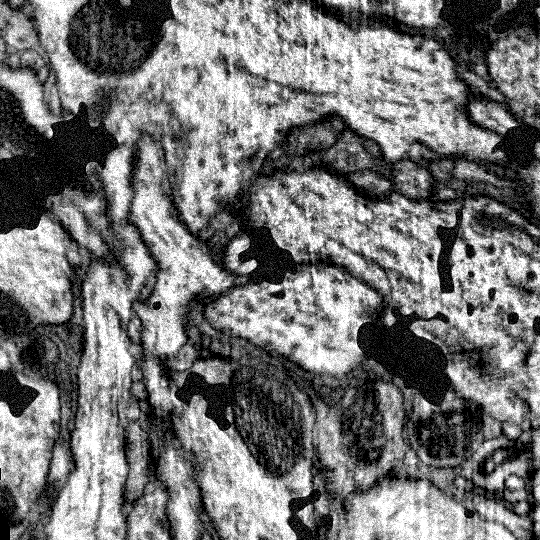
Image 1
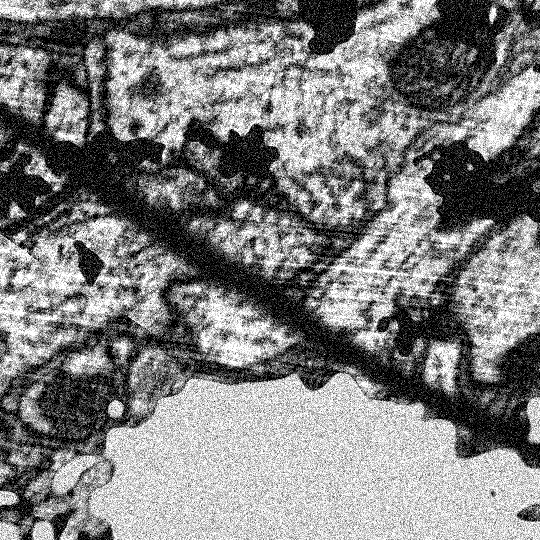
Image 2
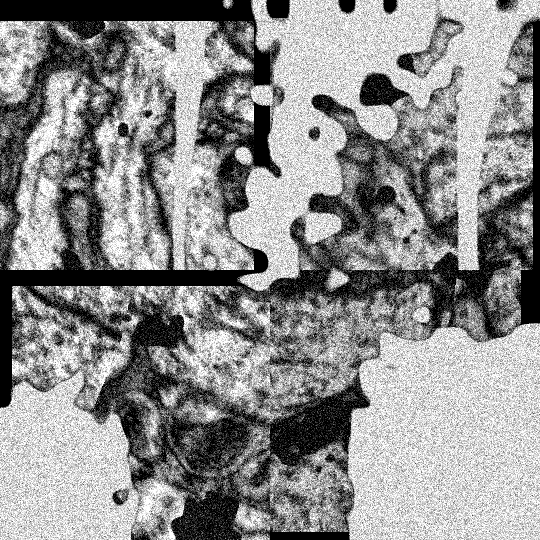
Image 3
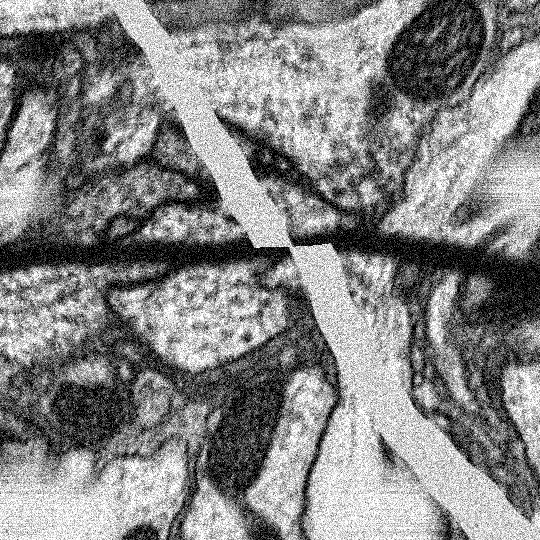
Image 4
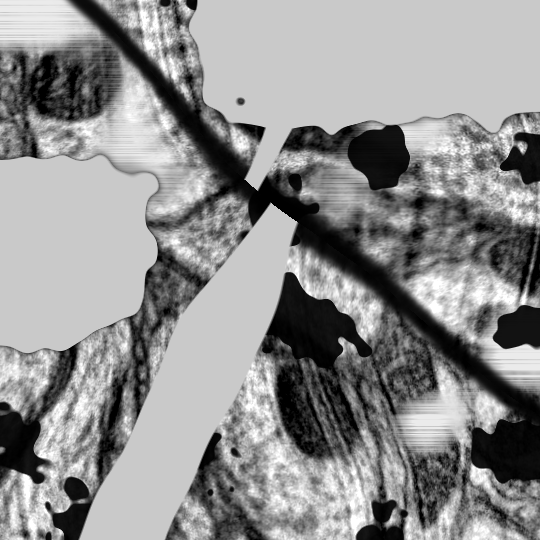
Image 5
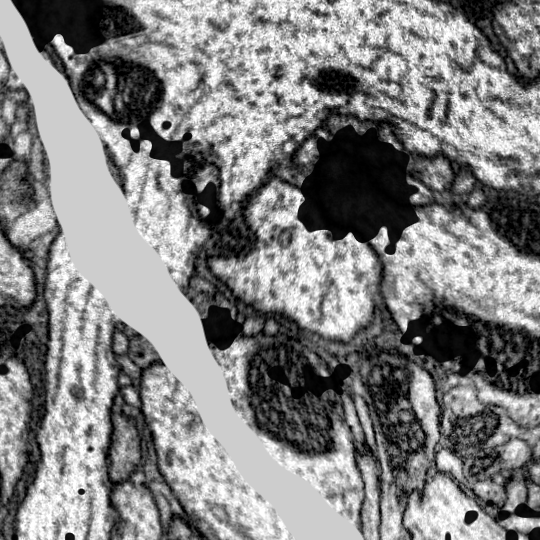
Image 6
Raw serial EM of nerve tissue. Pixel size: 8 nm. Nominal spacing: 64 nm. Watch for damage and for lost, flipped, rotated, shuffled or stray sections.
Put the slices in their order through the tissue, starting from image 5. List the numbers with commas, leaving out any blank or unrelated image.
5, 6, 1, 3, 2, 4

